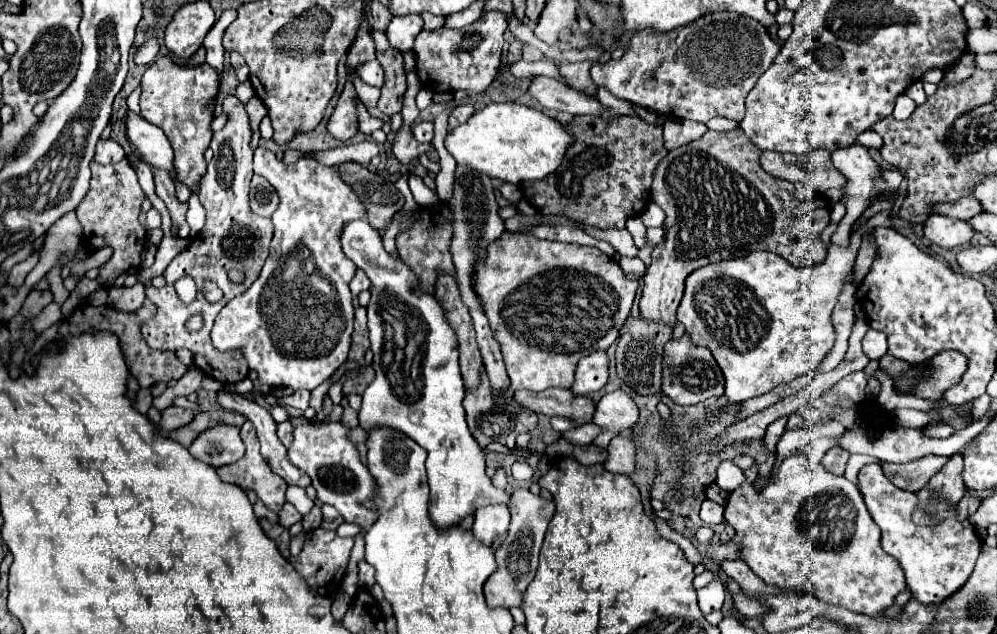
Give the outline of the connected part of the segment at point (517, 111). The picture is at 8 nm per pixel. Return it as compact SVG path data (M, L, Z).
M513 101L489 103L481 111L473 113L463 125L449 131L445 139L445 147L455 157L457 165L469 165L475 171L505 183L543 179L559 167L569 143L571 135L567 135L565 127L555 119Z

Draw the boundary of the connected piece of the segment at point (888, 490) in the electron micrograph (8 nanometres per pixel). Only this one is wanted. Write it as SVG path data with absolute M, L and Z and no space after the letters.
M879 463L865 465L859 471L857 487L863 493L873 521L881 527L883 551L899 561L907 579L907 587L917 601L925 605L941 603L967 581L967 575L971 575L981 551L981 537L971 523L961 523L957 519L957 505L951 505L951 501L943 493L931 493L925 505L925 513L937 519L937 523L915 525L913 511L919 503L917 495L905 493L903 489L889 483Z

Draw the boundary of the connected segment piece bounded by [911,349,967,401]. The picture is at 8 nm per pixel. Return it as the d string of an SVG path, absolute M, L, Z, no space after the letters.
M945 349L931 358L930 372L920 381L911 395L927 401L939 401L945 393L957 385L967 371L967 357L959 355L959 351Z

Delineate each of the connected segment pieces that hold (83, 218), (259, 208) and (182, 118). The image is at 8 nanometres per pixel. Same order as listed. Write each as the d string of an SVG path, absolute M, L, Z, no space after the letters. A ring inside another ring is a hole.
M127 159L115 165L99 165L93 161L91 173L93 173L91 189L87 191L85 199L81 201L75 212L79 223L83 225L87 243L91 243L95 249L103 245L111 245L115 251L113 257L99 269L99 277L97 277L99 285L121 287L127 275L139 271L141 251L147 245L147 231L137 221L145 193L137 181L135 169Z
M253 175L249 203L251 203L251 211L255 211L255 215L271 217L275 213L275 209L279 207L279 195L277 195L275 187L271 187L271 183L267 183L267 179Z
M169 55L157 57L141 77L141 113L143 117L161 127L169 137L175 151L177 179L193 189L197 189L201 175L207 169L203 153L211 141L211 119L213 109L209 109L209 99L217 95L219 81L211 65L181 67L173 63Z

